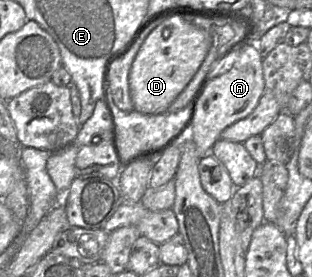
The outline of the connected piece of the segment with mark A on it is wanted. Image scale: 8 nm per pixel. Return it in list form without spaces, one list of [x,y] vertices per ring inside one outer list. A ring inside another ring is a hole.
[[[257,44],[247,45],[232,61],[228,70],[212,80],[198,99],[191,123],[185,129],[183,137],[187,135],[194,141],[200,158],[210,153],[224,129],[247,117],[258,105],[265,92],[262,62]]]

